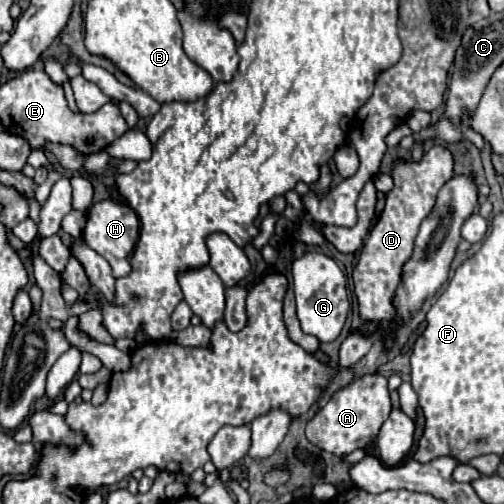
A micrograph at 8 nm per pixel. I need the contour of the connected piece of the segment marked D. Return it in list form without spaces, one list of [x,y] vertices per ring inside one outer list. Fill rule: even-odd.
[[[433,145],[421,161],[397,159],[391,165],[393,189],[385,195],[385,209],[371,229],[359,253],[357,267],[353,269],[355,295],[359,303],[359,317],[363,321],[387,321],[397,313],[395,291],[401,283],[403,265],[413,255],[413,243],[419,233],[421,221],[431,213],[437,191],[453,177],[453,157],[443,145]]]

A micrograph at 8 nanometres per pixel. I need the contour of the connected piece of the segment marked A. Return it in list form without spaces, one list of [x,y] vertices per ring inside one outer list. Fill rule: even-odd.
[[[379,373],[363,375],[353,383],[341,387],[337,393],[333,393],[327,405],[319,409],[317,415],[307,423],[305,433],[307,439],[319,449],[335,455],[347,455],[353,453],[355,449],[375,443],[379,427],[385,423],[389,411],[391,411],[391,401],[387,391],[387,379]]]

